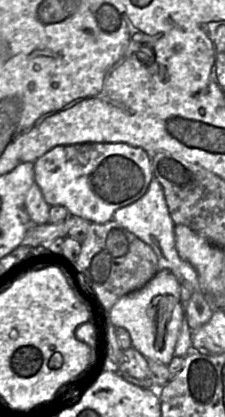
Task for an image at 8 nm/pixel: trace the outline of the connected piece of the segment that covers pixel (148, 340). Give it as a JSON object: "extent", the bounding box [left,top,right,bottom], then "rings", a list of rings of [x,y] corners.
{"extent":[108,270,184,365],"rings":[[[158,270],[143,288],[121,297],[108,315],[115,327],[125,328],[129,332],[133,348],[149,361],[168,365],[174,357],[184,317],[180,283],[171,271]]]}

